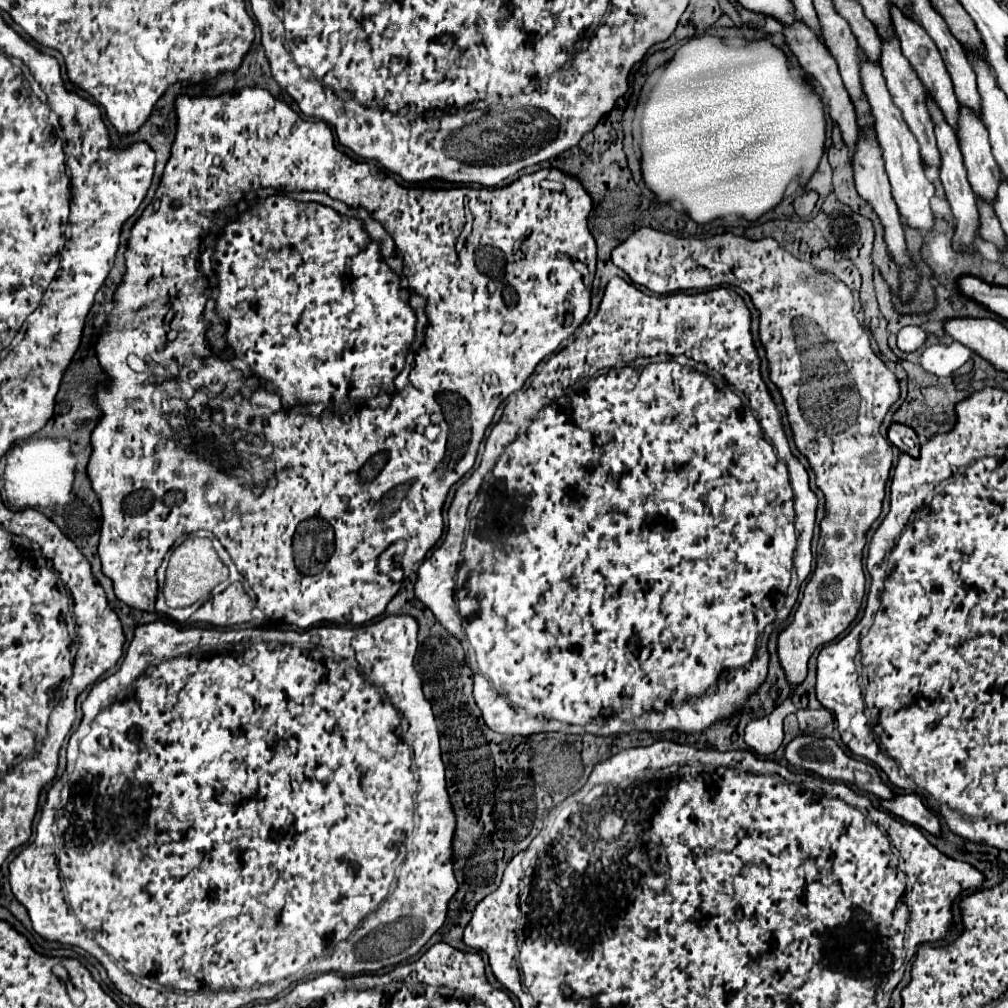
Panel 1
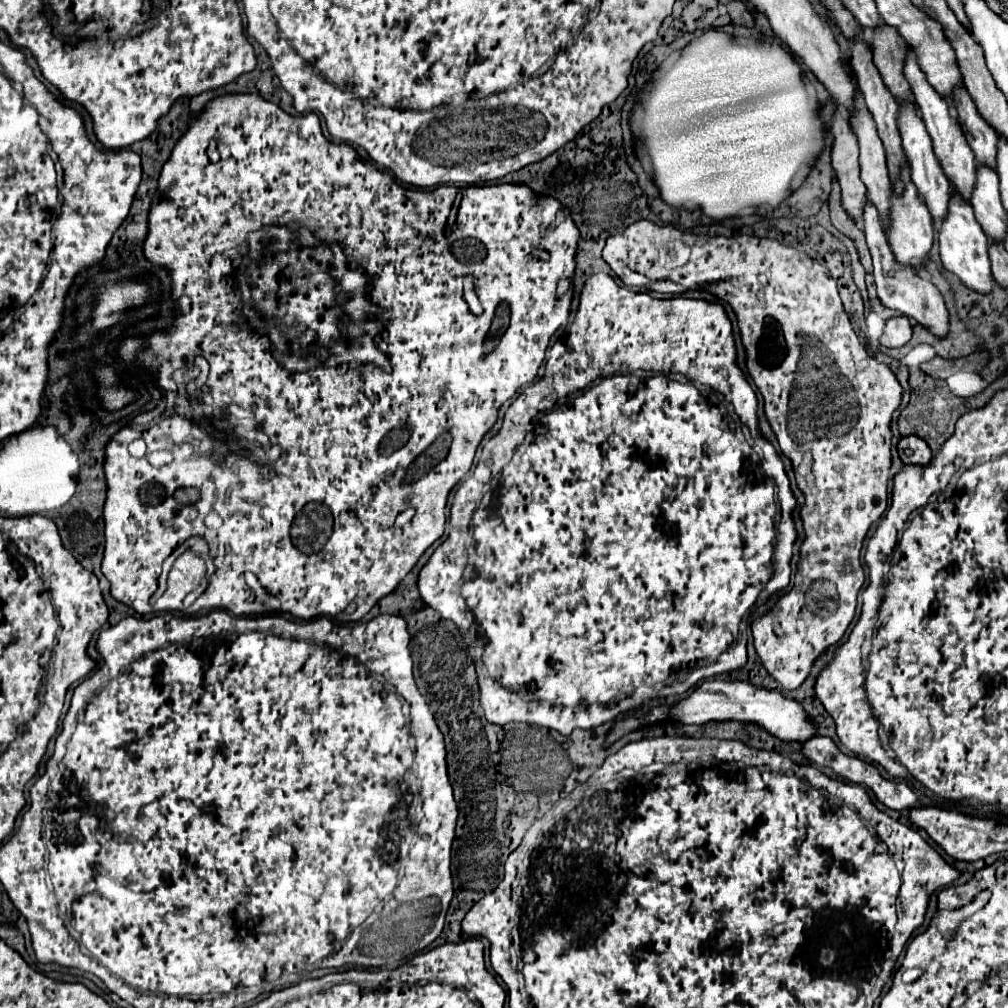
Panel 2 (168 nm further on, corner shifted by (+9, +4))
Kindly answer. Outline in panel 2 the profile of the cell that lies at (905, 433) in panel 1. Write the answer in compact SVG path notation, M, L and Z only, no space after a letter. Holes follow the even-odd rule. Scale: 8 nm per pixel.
M903 435L897 443L897 451L903 463L927 465L931 461L931 451L927 443L923 443L917 435Z

